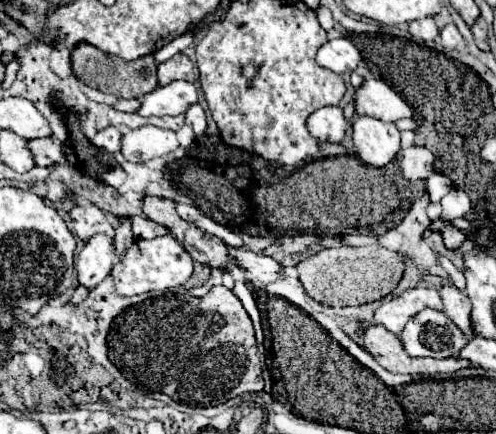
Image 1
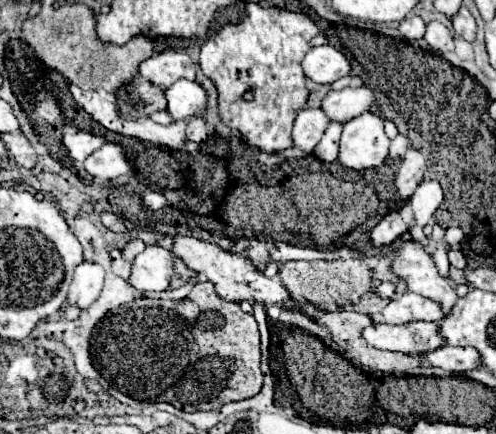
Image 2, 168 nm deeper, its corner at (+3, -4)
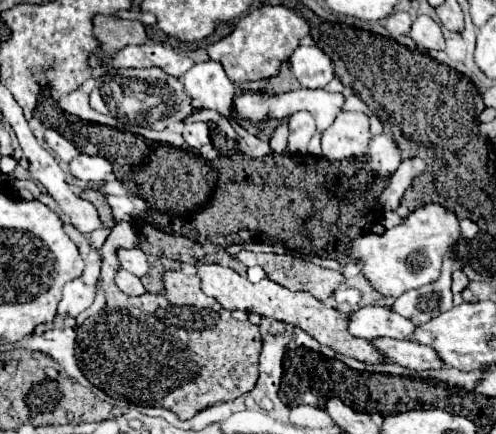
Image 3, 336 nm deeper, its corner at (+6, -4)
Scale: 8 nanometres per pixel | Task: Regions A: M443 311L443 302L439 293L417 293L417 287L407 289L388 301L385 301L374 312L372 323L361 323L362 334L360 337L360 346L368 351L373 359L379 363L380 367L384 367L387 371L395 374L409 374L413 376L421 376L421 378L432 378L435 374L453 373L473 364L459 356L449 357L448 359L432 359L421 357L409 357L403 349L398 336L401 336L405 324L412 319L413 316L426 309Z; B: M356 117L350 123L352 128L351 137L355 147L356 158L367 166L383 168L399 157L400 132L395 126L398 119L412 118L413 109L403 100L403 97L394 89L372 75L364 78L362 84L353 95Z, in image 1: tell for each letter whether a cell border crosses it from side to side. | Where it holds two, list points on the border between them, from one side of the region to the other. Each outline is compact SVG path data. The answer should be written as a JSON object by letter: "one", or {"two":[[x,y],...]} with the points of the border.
{"A":{"two":[[372,322],[383,324],[397,336]]},"B":{"two":[[356,116],[370,115],[385,121],[394,122]]}}

